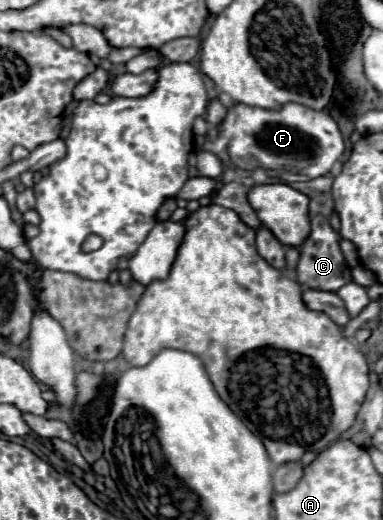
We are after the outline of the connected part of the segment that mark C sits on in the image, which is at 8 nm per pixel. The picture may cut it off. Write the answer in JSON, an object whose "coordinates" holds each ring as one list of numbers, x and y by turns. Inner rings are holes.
{"coordinates":[[324,215,312,217,312,231,300,247,300,261,296,267,296,275,298,283,304,289,320,289,320,291,338,291,340,287,352,281,350,267,346,265,344,255,340,251,340,235,332,229,332,225]]}

